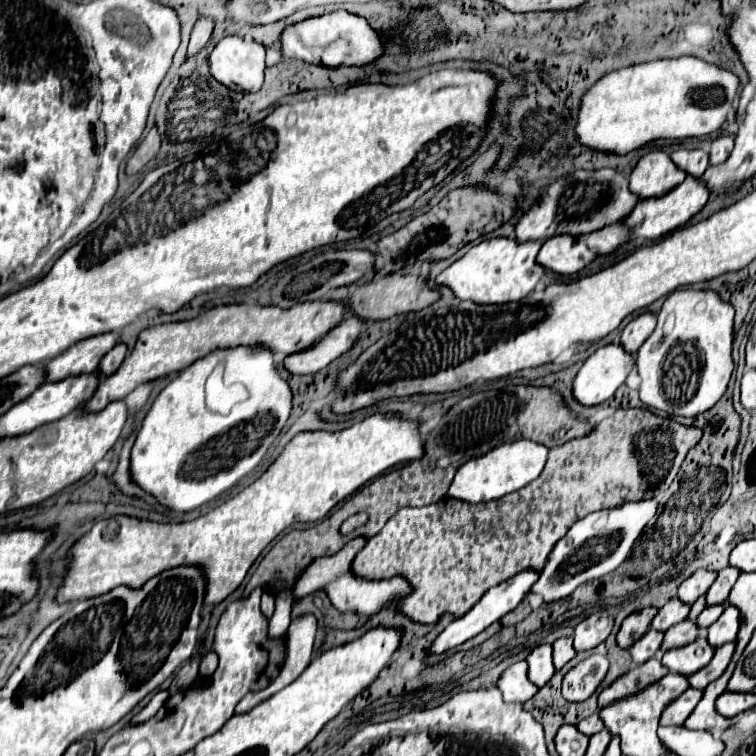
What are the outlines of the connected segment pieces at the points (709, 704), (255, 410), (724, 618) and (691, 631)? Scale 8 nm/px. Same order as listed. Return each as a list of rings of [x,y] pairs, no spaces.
[[[704,694],[702,696],[702,700],[698,702],[698,706],[692,712],[692,714],[698,712],[698,720],[694,716],[694,728],[692,730],[704,730],[704,726],[712,726],[714,724],[714,718],[718,718],[714,702],[716,702],[716,694]]]
[[[264,344],[220,348],[184,368],[154,400],[132,448],[132,480],[156,500],[172,510],[194,510],[222,492],[230,490],[240,478],[248,476],[264,458],[272,442],[280,436],[292,412],[292,390],[274,362],[274,352]]]
[[[724,602],[726,610],[720,616],[720,620],[716,620],[710,628],[708,628],[708,644],[712,644],[712,648],[718,648],[726,642],[734,642],[736,634],[738,634],[738,626],[740,626],[740,612],[736,606]]]
[[[684,620],[672,628],[668,628],[664,632],[664,640],[662,640],[662,646],[658,650],[658,654],[664,654],[666,650],[670,648],[678,648],[678,646],[686,646],[690,644],[692,640],[696,640],[696,634],[698,634],[698,628],[694,622],[690,620]]]

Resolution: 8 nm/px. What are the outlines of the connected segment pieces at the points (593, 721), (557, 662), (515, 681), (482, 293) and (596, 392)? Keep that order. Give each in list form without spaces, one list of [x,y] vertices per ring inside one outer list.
[[[592,714],[592,716],[584,718],[584,720],[578,724],[578,730],[580,730],[582,734],[586,734],[586,736],[592,736],[592,734],[600,732],[602,728],[604,728],[604,722],[600,720],[598,714]]]
[[[558,638],[554,644],[554,666],[556,670],[560,670],[568,660],[572,660],[576,656],[576,650],[572,648],[572,638]]]
[[[520,660],[502,672],[498,688],[502,690],[506,702],[526,702],[536,694],[538,688],[532,682],[528,682],[526,668],[526,662]]]
[[[510,236],[482,240],[450,268],[446,268],[434,282],[438,286],[450,286],[460,300],[472,300],[476,304],[506,304],[522,300],[546,274],[546,268],[536,262],[536,256],[544,242],[546,240],[520,242]]]
[[[606,344],[598,348],[580,368],[574,380],[574,396],[578,402],[592,406],[608,400],[634,368],[634,356],[622,344]]]

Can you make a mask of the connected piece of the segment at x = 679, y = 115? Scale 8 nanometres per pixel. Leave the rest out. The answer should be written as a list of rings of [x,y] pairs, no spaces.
[[[694,56],[652,60],[606,74],[580,104],[576,134],[584,146],[626,154],[660,138],[706,136],[718,130],[738,102],[740,78]]]

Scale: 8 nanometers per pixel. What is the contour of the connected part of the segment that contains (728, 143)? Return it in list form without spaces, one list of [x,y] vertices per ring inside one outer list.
[[[720,136],[712,142],[712,148],[710,148],[710,164],[722,164],[730,152],[734,148],[734,138],[732,136]]]

